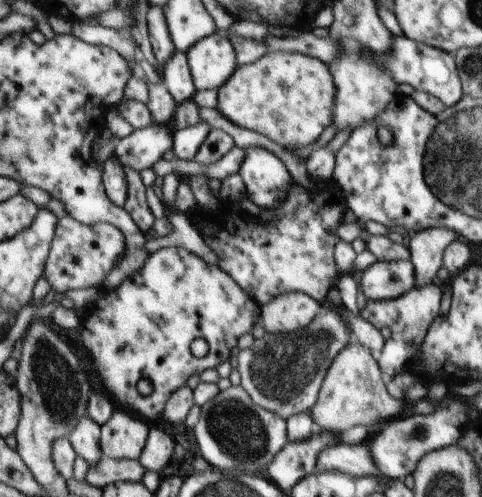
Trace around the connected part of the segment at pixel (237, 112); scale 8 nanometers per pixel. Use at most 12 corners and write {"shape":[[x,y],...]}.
{"shape":[[269,51],[217,90],[232,124],[288,151],[331,126],[329,66]]}

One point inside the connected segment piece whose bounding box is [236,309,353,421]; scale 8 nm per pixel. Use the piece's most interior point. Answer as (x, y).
(283, 372)

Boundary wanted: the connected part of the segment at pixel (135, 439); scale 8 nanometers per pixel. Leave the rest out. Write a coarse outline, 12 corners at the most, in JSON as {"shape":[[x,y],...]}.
{"shape":[[114,412],[102,425],[102,451],[112,459],[139,459],[148,426]]}

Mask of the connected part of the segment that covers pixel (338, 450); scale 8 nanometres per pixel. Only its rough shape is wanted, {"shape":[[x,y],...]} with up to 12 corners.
{"shape":[[368,442],[338,443],[317,456],[317,472],[381,475]]}

